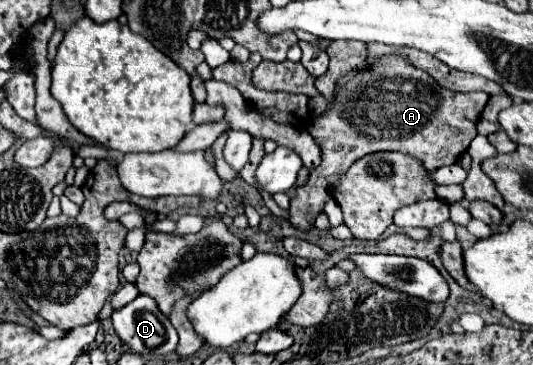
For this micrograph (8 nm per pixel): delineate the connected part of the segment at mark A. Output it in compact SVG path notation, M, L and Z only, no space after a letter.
M399 55L381 57L375 65L359 69L347 85L335 87L329 111L311 119L307 125L307 131L321 147L323 163L311 173L309 183L297 187L295 197L291 197L291 225L299 231L309 231L315 217L323 211L323 205L331 199L331 183L335 183L351 163L369 153L401 151L417 157L431 171L457 163L477 135L475 125L487 101L489 95L483 91L455 93L439 87L431 75Z

